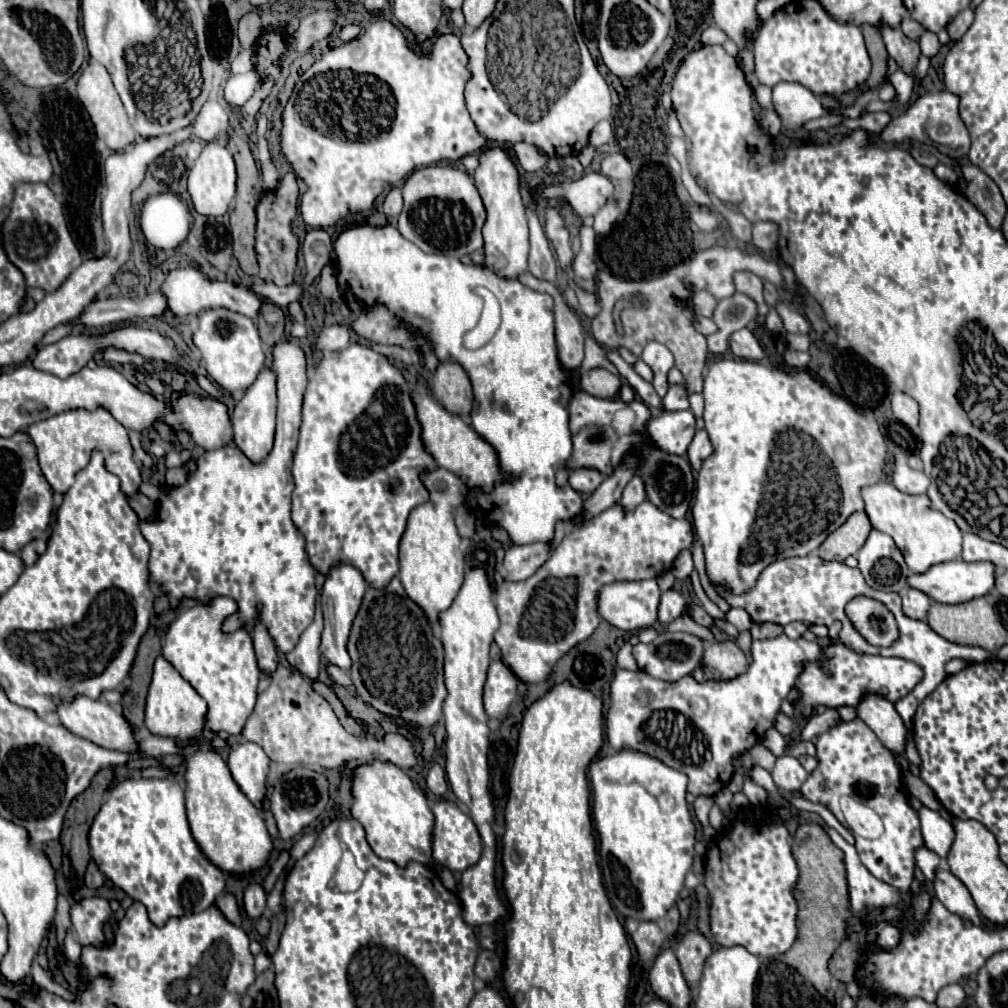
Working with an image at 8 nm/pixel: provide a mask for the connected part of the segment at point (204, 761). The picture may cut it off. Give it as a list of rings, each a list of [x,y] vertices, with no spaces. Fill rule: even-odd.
[[[200,750],[186,758],[186,810],[196,844],[220,870],[232,876],[250,874],[266,864],[272,852],[272,838],[260,810],[236,786],[226,762],[212,750]]]

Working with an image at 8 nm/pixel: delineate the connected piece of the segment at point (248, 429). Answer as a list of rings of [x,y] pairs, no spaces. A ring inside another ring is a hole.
[[[262,368],[256,382],[246,390],[244,398],[234,406],[232,412],[234,424],[234,442],[236,446],[254,462],[260,462],[268,456],[274,444],[276,428],[276,374],[272,368]]]

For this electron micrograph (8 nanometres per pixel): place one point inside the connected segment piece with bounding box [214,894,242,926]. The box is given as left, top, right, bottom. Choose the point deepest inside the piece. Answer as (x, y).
(226, 904)

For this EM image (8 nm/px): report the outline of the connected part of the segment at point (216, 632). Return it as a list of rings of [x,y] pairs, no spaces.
[[[218,596],[208,606],[196,604],[172,620],[162,644],[162,656],[206,700],[206,728],[212,732],[224,730],[230,736],[242,734],[244,722],[254,710],[256,688],[260,680],[260,670],[248,630],[240,628],[232,634],[224,634],[220,628],[222,622],[236,610],[236,602],[226,596]]]

